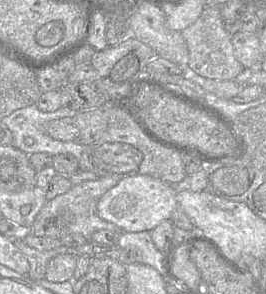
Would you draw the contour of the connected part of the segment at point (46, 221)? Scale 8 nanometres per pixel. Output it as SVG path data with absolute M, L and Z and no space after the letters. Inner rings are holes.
M98 177L95 180L85 181L72 188L64 194L58 195L52 200L47 201L40 212L37 214L30 233L38 237L48 237L63 239L70 234L81 234L87 240L91 235L102 229L112 232L122 233L115 224L101 219L97 214L97 203L99 199L122 178Z

